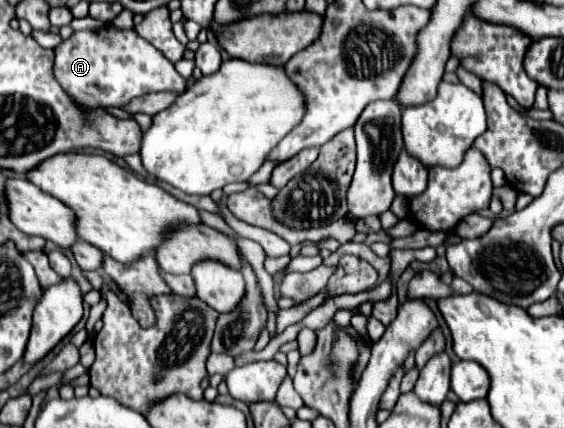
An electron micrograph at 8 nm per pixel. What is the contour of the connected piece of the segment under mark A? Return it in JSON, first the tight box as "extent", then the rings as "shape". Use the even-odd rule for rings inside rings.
{"extent":[54,26,188,108],"shape":[[[106,26],[100,30],[76,32],[72,38],[62,40],[54,52],[56,52],[56,62],[54,62],[56,80],[84,108],[122,106],[122,104],[128,104],[132,98],[138,98],[150,92],[178,92],[180,94],[188,86],[188,82],[174,70],[174,64],[168,58],[164,58],[160,50],[156,50],[152,44],[140,38],[136,30],[118,30],[114,26]]]}

